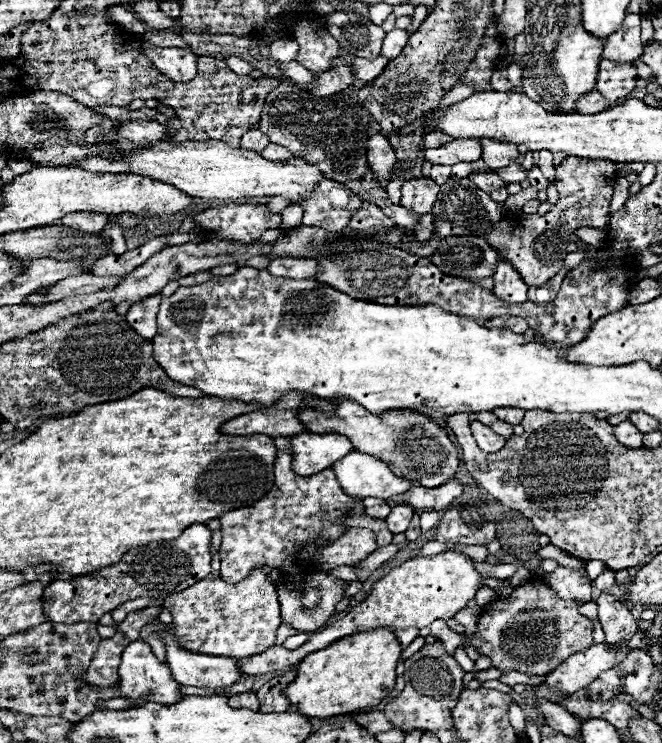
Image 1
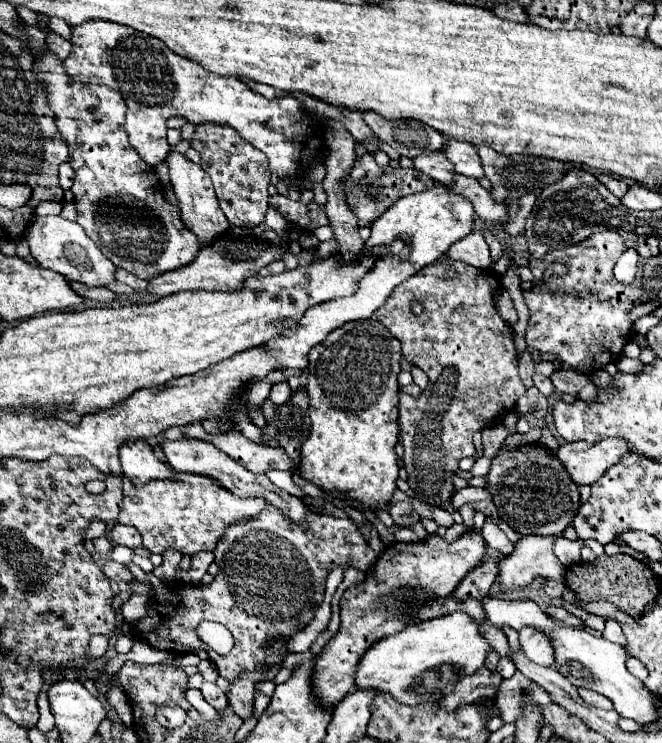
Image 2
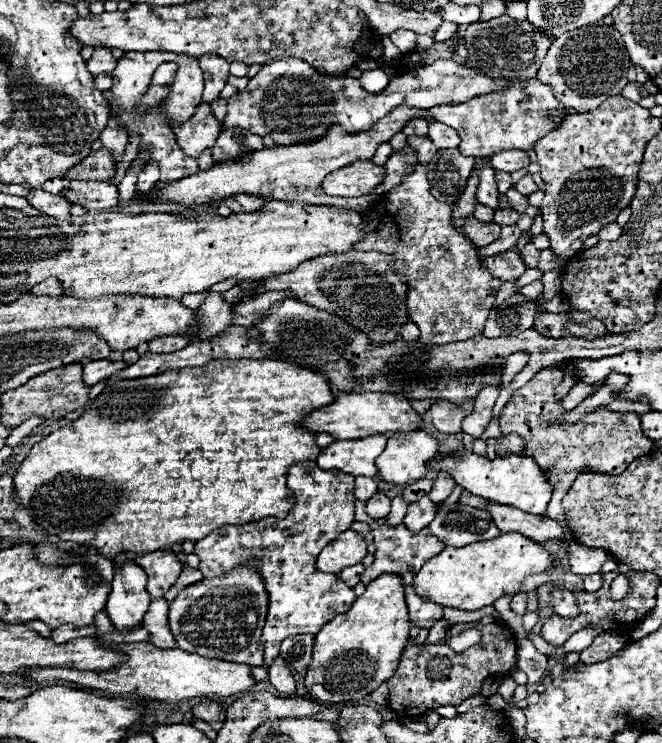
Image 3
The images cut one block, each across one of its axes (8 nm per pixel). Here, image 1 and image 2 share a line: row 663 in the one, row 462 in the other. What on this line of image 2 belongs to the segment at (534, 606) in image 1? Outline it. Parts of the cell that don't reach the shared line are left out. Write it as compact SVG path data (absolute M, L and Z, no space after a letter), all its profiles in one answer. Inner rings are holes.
M524 444L506 448L500 446L498 454L492 458L490 472L486 474L486 490L492 494L494 506L498 510L498 516L502 522L506 522L514 532L522 536L560 536L574 520L578 508L580 508L580 490L578 484L572 482L568 476L568 470L564 464L560 464L558 456L540 444Z

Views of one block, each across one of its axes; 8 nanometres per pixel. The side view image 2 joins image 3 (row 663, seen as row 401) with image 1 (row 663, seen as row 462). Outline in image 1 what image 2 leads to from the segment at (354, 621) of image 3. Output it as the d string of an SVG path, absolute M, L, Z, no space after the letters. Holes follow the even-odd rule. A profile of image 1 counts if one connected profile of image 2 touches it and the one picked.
M370 630L370 632L358 632L352 636L346 636L324 650L308 654L298 664L296 680L288 686L286 696L290 704L296 708L296 712L308 718L334 718L334 716L356 714L356 712L374 708L396 686L396 664L400 660L400 654L402 654L402 646L390 630Z

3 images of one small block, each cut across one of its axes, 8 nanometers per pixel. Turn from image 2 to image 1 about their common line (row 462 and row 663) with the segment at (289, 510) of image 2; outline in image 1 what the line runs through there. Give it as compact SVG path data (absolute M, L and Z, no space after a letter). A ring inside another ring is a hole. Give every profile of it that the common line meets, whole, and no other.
M164 628L160 634L166 642L168 666L178 684L196 688L224 688L242 678L238 658L192 654L176 644L172 630Z

